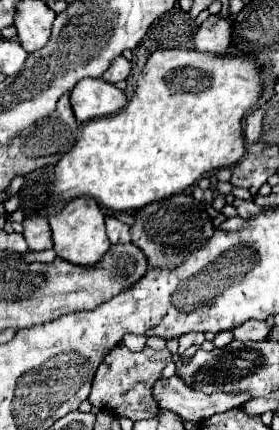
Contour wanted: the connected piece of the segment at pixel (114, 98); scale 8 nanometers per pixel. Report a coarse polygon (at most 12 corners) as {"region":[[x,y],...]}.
{"region":[[81,79],[71,91],[77,121],[119,111],[125,93],[103,79]]}

